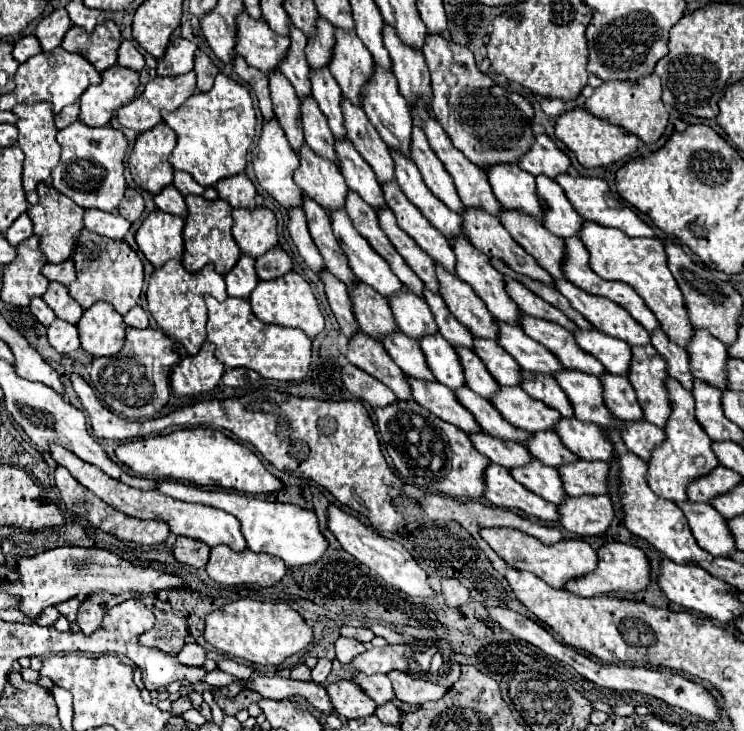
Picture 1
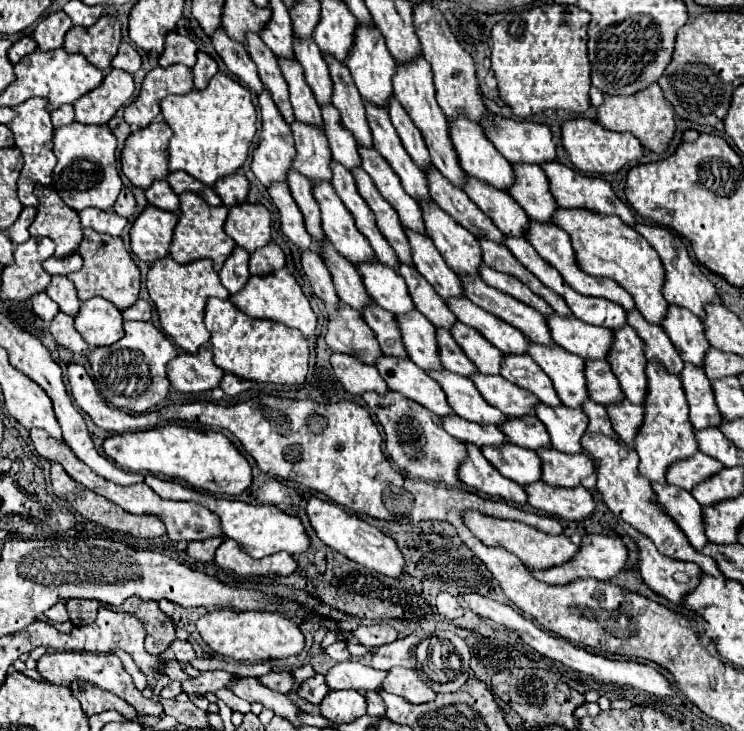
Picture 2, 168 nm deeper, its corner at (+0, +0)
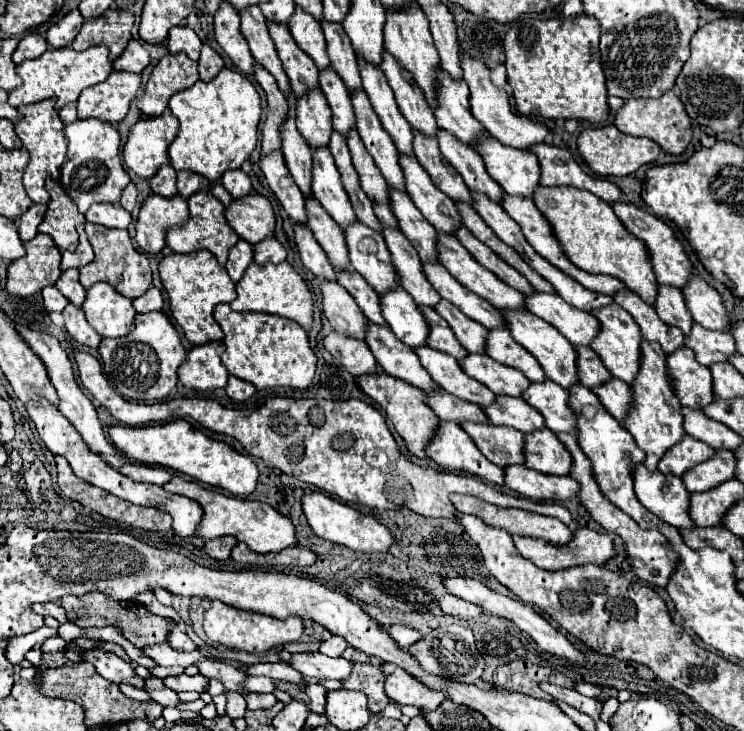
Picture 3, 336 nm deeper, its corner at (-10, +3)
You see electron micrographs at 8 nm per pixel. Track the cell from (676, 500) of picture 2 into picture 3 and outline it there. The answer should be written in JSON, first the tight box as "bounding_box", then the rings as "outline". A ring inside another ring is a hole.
{"bounding_box":[634,465,694,529],"outline":[[[634,465],[634,493],[638,501],[664,523],[678,529],[694,527],[688,515],[690,493],[682,485],[680,477],[672,473],[650,473],[644,465]]]}

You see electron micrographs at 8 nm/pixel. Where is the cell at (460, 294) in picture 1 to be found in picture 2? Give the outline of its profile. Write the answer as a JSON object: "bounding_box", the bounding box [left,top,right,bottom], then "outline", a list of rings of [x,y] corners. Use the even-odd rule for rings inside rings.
{"bounding_box":[406,230,464,298],"outline":[[[406,230],[410,246],[412,246],[412,258],[416,264],[416,270],[432,284],[432,288],[444,298],[464,298],[464,286],[460,284],[460,278],[444,264],[444,258],[440,252],[436,252],[436,246],[432,240],[424,234]]]}

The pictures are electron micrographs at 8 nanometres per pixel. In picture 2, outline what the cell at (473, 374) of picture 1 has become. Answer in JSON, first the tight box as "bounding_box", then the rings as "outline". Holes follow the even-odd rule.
{"bounding_box":[436,328,478,378],"outline":[[[438,328],[436,332],[438,336],[438,348],[440,348],[440,360],[444,364],[446,370],[454,372],[454,374],[460,374],[460,376],[466,376],[470,378],[472,374],[478,372],[476,366],[472,366],[468,360],[468,356],[464,356],[464,352],[458,348],[458,344],[452,340],[452,334],[444,328]]]}

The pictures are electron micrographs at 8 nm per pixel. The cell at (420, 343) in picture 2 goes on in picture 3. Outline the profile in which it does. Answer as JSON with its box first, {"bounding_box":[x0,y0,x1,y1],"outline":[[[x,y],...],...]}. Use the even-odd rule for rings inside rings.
{"bounding_box":[380,287,428,347],"outline":[[[394,287],[382,293],[380,297],[382,297],[382,317],[394,331],[394,335],[410,347],[426,345],[428,323],[420,313],[418,305],[412,301],[412,297],[400,287]]]}

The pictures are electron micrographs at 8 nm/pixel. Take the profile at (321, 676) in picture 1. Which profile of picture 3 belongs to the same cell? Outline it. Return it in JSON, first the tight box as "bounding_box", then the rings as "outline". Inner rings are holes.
{"bounding_box":[306,685,326,715],"outline":[[[308,685],[306,695],[310,697],[310,711],[324,715],[324,705],[326,705],[326,687],[322,685]]]}

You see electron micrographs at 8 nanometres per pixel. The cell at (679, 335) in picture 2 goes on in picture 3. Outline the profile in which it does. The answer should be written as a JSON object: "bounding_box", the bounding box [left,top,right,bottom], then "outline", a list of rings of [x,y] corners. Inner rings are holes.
{"bounding_box":[654,285,692,335],"outline":[[[658,285],[658,295],[656,295],[656,301],[654,301],[654,309],[664,323],[680,327],[684,335],[690,333],[692,315],[686,309],[684,295],[682,295],[680,289],[674,289],[670,285]]]}

